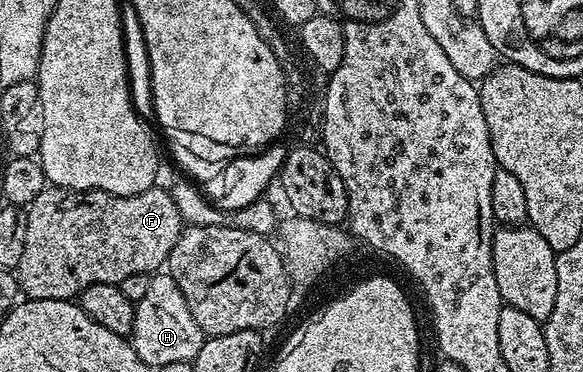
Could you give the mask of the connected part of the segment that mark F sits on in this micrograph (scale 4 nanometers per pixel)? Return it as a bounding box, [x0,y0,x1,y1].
[17,186,185,301]

